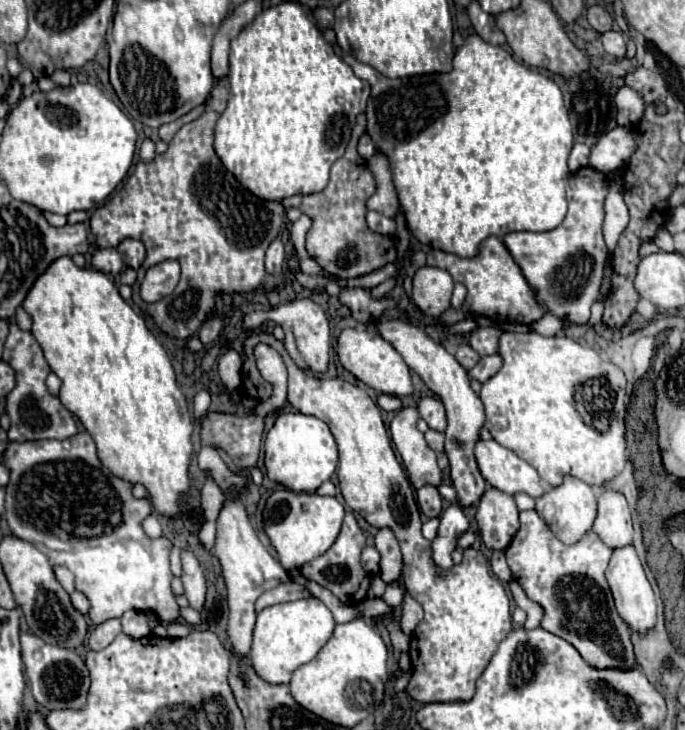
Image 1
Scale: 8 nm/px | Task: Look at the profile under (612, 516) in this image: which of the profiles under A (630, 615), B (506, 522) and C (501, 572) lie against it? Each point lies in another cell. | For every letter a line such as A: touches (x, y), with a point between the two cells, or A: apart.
A: touches (623, 546)
B: apart
C: apart

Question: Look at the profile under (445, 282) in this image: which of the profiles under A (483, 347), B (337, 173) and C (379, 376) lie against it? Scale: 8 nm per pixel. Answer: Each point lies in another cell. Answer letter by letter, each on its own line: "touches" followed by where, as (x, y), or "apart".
A: apart
B: apart
C: apart

